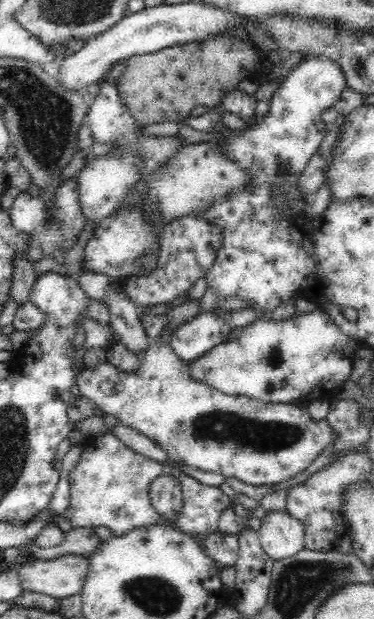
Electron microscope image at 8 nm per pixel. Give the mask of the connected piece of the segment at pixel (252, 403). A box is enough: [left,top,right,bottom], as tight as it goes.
[76,339,333,486]

